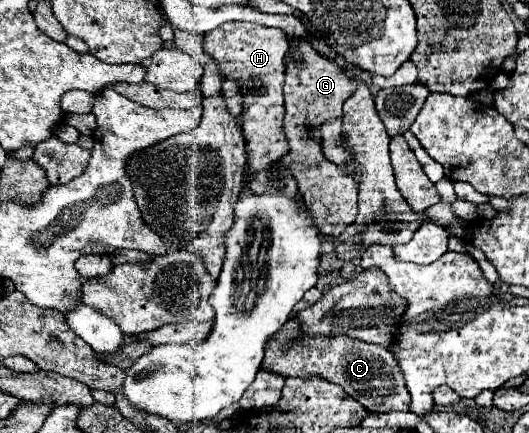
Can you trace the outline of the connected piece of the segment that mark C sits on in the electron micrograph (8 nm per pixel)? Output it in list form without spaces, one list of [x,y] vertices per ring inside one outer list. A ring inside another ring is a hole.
[[[293,315],[285,327],[265,345],[263,369],[283,377],[311,379],[319,377],[343,387],[355,401],[365,405],[371,413],[409,411],[409,391],[405,377],[397,367],[397,359],[387,347],[365,343],[347,335],[309,335],[301,331],[299,319]]]

